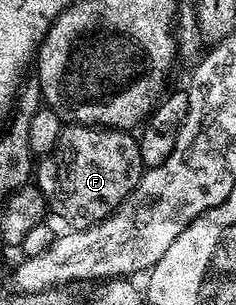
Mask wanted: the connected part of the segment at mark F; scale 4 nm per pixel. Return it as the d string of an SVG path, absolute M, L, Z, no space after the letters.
M68 124L61 129L56 147L39 159L34 170L34 182L43 192L48 209L53 215L56 213L62 221L69 222L67 225L73 230L85 230L111 216L132 195L145 169L135 133Z

